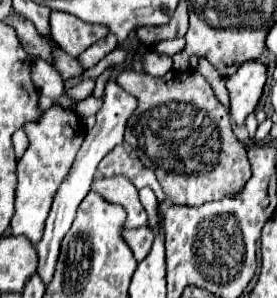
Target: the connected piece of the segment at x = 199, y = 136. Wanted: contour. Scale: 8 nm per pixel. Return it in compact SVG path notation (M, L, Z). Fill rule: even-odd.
M123 70L117 84L139 102L127 120L123 142L137 152L143 166L157 174L171 204L201 206L243 190L245 180L251 178L247 150L233 134L227 108L217 102L211 86L197 70L171 70L163 78Z

